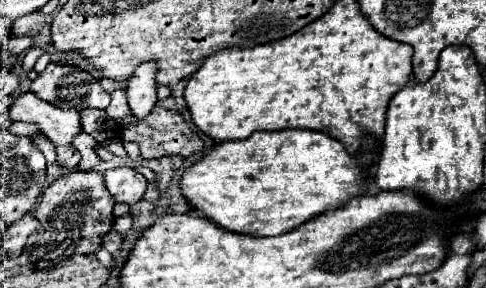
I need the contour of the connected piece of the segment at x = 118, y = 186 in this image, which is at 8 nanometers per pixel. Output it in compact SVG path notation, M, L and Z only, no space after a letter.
M109 168L103 172L103 176L105 176L107 190L111 192L117 204L133 206L145 194L147 180L133 168Z

